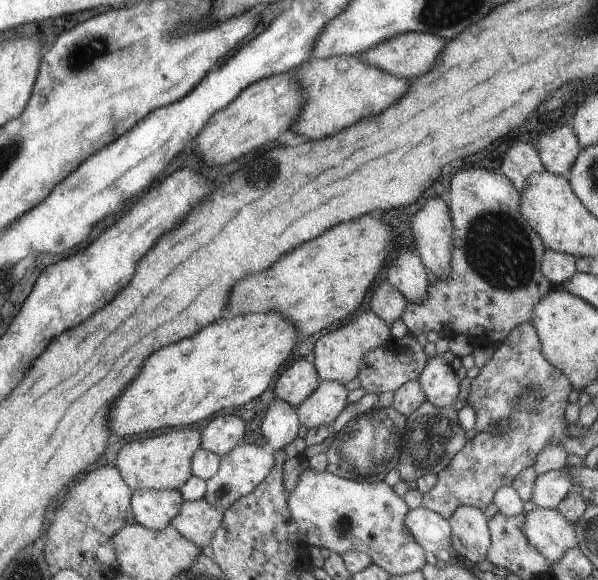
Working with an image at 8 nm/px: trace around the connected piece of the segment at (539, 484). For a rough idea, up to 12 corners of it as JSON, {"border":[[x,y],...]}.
{"border":[[565,467],[536,475],[529,500],[556,509],[572,483]]}

